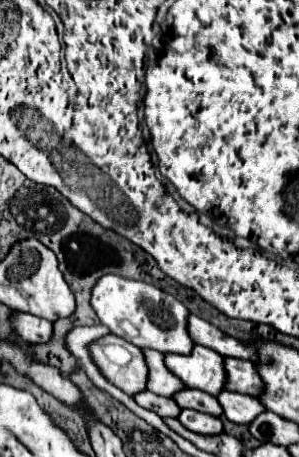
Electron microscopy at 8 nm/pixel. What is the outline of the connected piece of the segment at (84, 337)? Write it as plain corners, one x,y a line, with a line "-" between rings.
105,325
75,327
75,329
71,329
69,335
67,335
67,349
69,349
69,353
73,353
73,355
77,357
79,365
85,369
87,377
89,377
99,389
107,391
107,393
113,395
117,401
121,401
125,407
129,407
137,417
141,417
143,407
139,407
139,405
135,403
135,399
129,397
127,393
123,393
119,387
115,387
113,383
109,383
109,381
103,377
103,373
99,371
99,367
97,367
97,365
93,363
93,359
91,359
91,353
89,353
89,349
87,349
89,343
93,343
93,341
97,341
97,339
101,339
101,337
105,337
105,335
109,335
109,329
105,329

